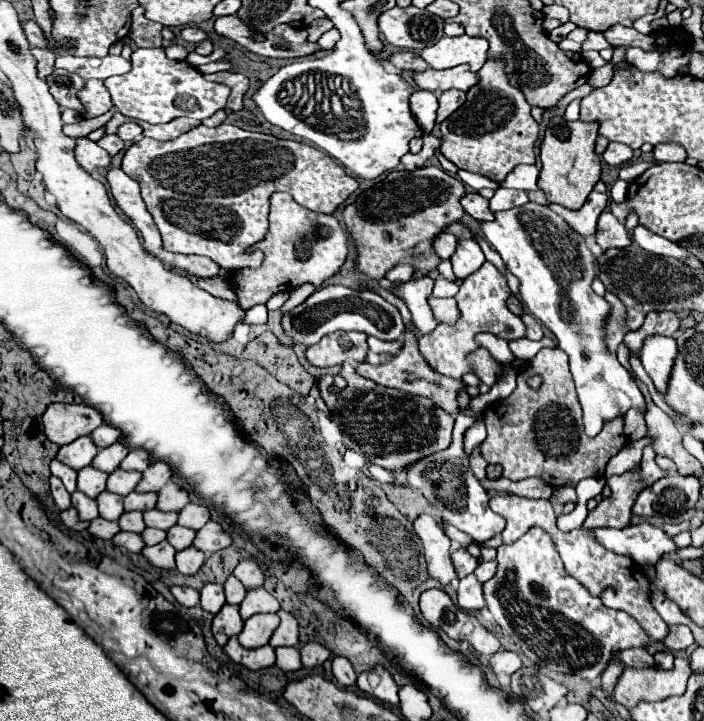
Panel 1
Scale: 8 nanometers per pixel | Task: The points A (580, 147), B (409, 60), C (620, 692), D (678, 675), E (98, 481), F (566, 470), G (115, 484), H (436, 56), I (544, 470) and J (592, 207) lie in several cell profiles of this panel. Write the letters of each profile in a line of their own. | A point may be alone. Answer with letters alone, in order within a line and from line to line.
A
B
C D
E
F I
G
H
J

